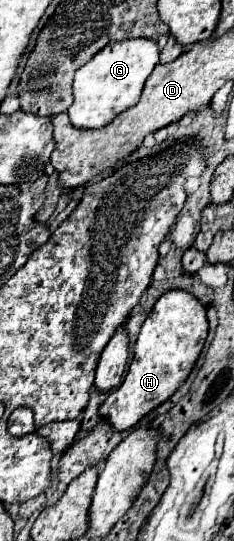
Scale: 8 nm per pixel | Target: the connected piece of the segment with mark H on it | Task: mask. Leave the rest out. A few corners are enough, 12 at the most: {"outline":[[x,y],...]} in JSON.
{"outline":[[169,290],[141,326],[123,384],[103,404],[135,426],[183,386],[207,308]]}

